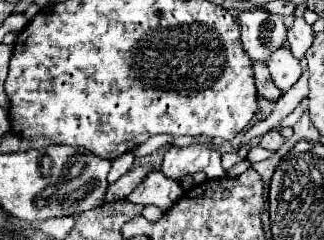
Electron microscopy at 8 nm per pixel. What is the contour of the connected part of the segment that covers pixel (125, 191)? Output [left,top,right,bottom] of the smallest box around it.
[103,166,151,202]

